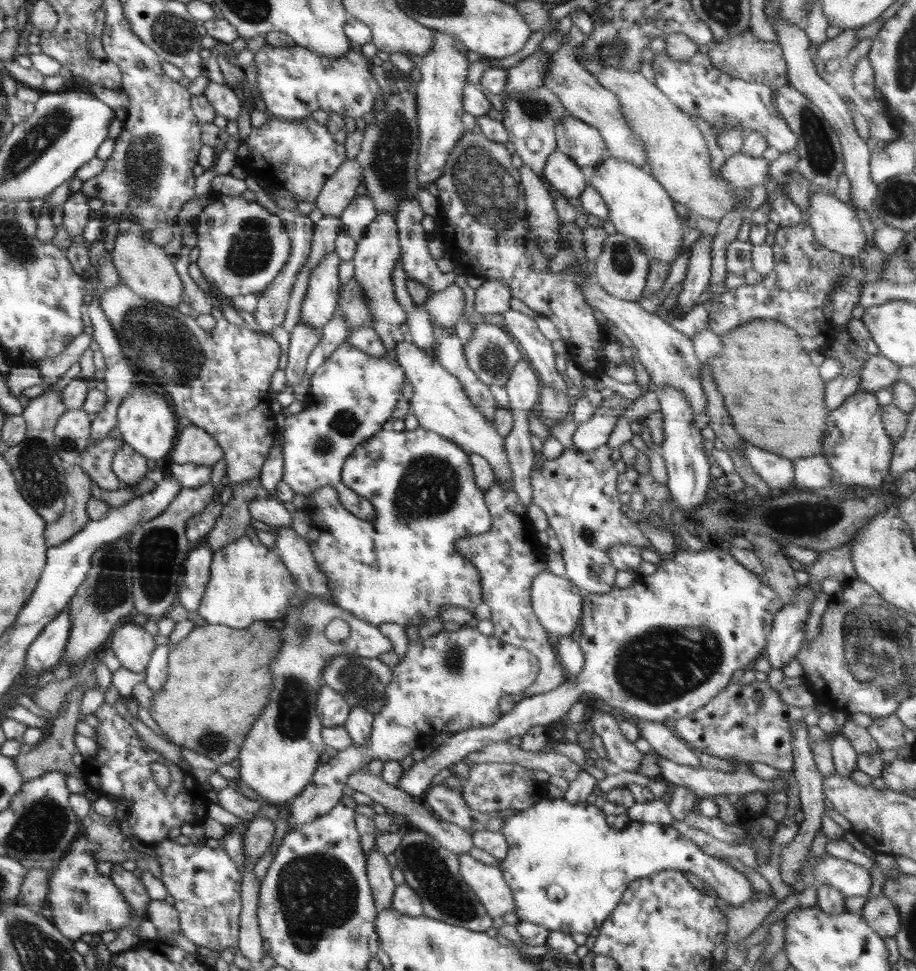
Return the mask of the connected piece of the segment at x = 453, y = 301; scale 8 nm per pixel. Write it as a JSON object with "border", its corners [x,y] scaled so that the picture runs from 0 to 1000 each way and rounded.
{"border":[[[499,294],[489,295],[486,299],[469,305],[463,312],[469,334],[487,340],[495,339],[500,327],[505,323],[508,309],[509,304]]]}

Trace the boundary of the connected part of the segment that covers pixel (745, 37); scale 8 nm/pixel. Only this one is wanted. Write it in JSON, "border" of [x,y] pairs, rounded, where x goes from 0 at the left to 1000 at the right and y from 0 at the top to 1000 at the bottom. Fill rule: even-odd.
{"border":[[[816,31],[803,38],[790,38],[786,42],[777,41],[773,46],[772,57],[778,67],[801,80],[809,80],[814,84],[829,84],[840,89],[844,94],[861,87],[860,68],[849,43],[832,43]]]}

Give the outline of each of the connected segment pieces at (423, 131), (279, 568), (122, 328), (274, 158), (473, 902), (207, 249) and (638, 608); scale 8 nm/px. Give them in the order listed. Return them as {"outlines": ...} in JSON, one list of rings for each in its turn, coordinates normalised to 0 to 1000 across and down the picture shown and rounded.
{"outlines":[[[[475,31],[474,47],[457,65],[460,82],[451,90],[455,96],[456,146],[459,146],[455,179],[460,196],[467,189],[474,189],[483,181],[487,165],[507,136],[504,94],[507,88],[511,87],[510,76],[513,68],[513,64],[509,62],[509,50],[511,49],[500,39]]],[[[271,544],[264,554],[234,568],[229,598],[215,629],[227,643],[245,643],[245,645],[264,649],[282,639],[295,640],[309,636],[313,631],[314,616],[326,613],[335,615],[334,609],[323,601],[321,592],[314,588],[301,567],[290,564],[282,556],[279,548]]],[[[131,291],[115,300],[109,302],[111,319],[123,333],[132,360],[147,385],[162,398],[166,394],[181,398],[190,412],[192,430],[205,430],[212,439],[222,441],[236,452],[243,463],[251,497],[261,498],[284,489],[303,446],[296,418],[299,410],[295,406],[295,391],[299,382],[305,380],[308,367],[303,352],[295,345],[271,339],[271,336],[247,332],[239,317],[236,319],[236,338],[227,342],[214,333],[213,324],[201,324],[192,316],[148,304],[138,292]]],[[[295,118],[291,126],[283,132],[275,130],[269,142],[262,143],[260,154],[257,159],[258,167],[269,173],[272,178],[282,179],[294,183],[314,199],[313,202],[323,207],[343,209],[356,184],[369,176],[371,168],[377,164],[377,150],[365,144],[364,138],[357,130],[347,127],[341,119],[325,124],[308,123]]],[[[445,859],[445,863],[441,863],[438,871],[432,873],[432,887],[441,908],[462,928],[463,942],[517,959],[529,960],[537,955],[538,945],[500,897],[500,881],[483,872],[469,859]]],[[[241,201],[235,208],[227,210],[223,214],[223,225],[221,220],[215,223],[215,253],[218,256],[218,265],[214,272],[227,289],[230,300],[238,299],[251,308],[260,304],[287,301],[303,285],[317,267],[318,246],[311,234],[310,227],[301,220],[293,218],[282,208],[262,201]]],[[[774,565],[769,567],[745,567],[738,566],[737,571],[730,575],[725,575],[719,579],[716,589],[710,593],[703,593],[697,591],[694,594],[694,599],[679,606],[668,606],[664,611],[641,611],[636,612],[636,625],[635,634],[633,639],[632,650],[630,651],[631,663],[638,673],[638,688],[635,692],[629,696],[629,701],[619,700],[611,708],[606,709],[605,712],[599,712],[594,715],[585,715],[584,717],[569,720],[557,733],[549,735],[547,739],[536,748],[531,748],[527,750],[515,750],[512,752],[507,752],[500,755],[496,755],[483,768],[475,768],[474,774],[469,774],[468,779],[461,783],[461,785],[454,785],[445,795],[441,795],[440,799],[434,803],[434,812],[441,813],[443,818],[449,819],[453,823],[461,823],[467,814],[471,812],[471,807],[476,803],[480,794],[485,792],[490,792],[495,788],[498,788],[505,781],[520,772],[525,772],[535,766],[540,766],[541,764],[550,764],[559,759],[566,757],[573,757],[580,749],[586,747],[602,748],[606,744],[609,744],[612,738],[618,735],[623,727],[629,725],[634,719],[655,719],[659,724],[678,731],[681,735],[688,735],[693,737],[693,739],[699,739],[705,743],[724,744],[725,742],[737,742],[751,738],[753,735],[765,731],[773,723],[776,723],[788,711],[793,709],[795,704],[800,699],[800,694],[803,690],[817,689],[822,685],[830,674],[835,671],[836,662],[838,659],[838,652],[843,649],[844,639],[846,632],[854,627],[854,620],[849,616],[849,612],[841,606],[841,604],[835,602],[832,598],[828,596],[828,593],[822,589],[819,589],[817,585],[810,583],[798,571],[797,568],[790,568],[790,566],[785,565]]]]}

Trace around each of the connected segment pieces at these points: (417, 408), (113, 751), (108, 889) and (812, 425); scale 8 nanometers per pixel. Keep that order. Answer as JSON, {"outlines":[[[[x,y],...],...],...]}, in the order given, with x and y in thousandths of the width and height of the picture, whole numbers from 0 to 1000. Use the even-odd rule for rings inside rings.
{"outlines":[[[[448,352],[432,354],[429,365],[434,366],[432,373],[439,378],[443,391],[451,398],[451,408],[447,412],[448,423],[454,428],[457,439],[472,443],[489,453],[493,453],[507,463],[528,470],[536,478],[538,488],[544,492],[543,498],[550,506],[561,505],[559,483],[550,464],[551,451],[541,444],[539,437],[528,425],[520,421],[509,401],[497,387],[493,387],[483,376],[463,365]]],[[[115,724],[105,738],[109,744],[106,750],[107,760],[103,761],[107,774],[95,782],[88,800],[96,812],[109,819],[142,825],[139,846],[146,856],[146,862],[151,861],[159,867],[177,867],[183,863],[188,853],[197,854],[201,850],[219,848],[225,842],[226,818],[214,800],[162,771],[141,742],[131,739],[122,727]],[[169,786],[179,787],[186,795],[186,808],[181,813],[175,811],[166,800],[166,789]]],[[[88,859],[78,868],[74,878],[70,880],[70,883],[66,885],[63,892],[61,894],[57,893],[59,897],[53,907],[51,923],[51,929],[55,931],[57,937],[56,950],[72,966],[81,967],[82,969],[88,968],[91,962],[110,962],[117,958],[129,960],[144,950],[144,935],[135,927],[133,919],[129,917],[128,912],[122,910],[121,904],[111,902],[105,896],[105,884],[103,884],[105,877],[109,877],[109,869],[96,865],[96,863]]],[[[830,326],[790,343],[787,352],[786,364],[774,371],[775,383],[801,441],[813,455],[865,476],[881,469],[895,469],[905,426],[902,418],[897,418],[902,394],[895,389],[894,379],[886,375],[882,363],[876,359],[869,342],[849,331]]]]}

